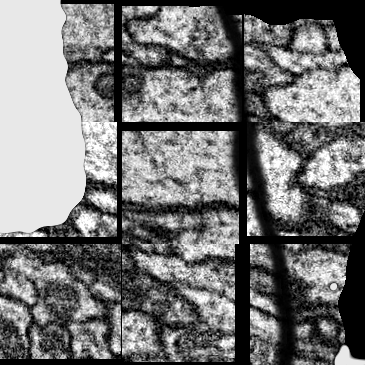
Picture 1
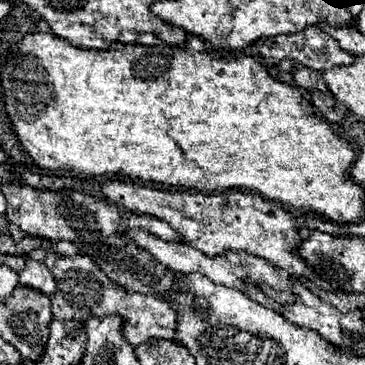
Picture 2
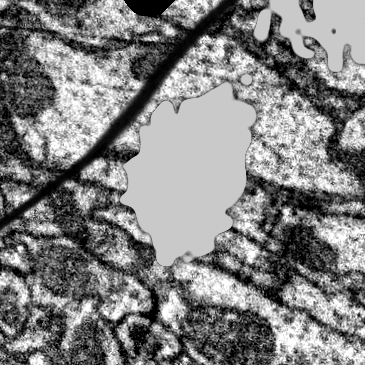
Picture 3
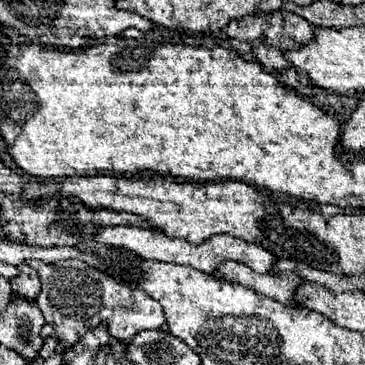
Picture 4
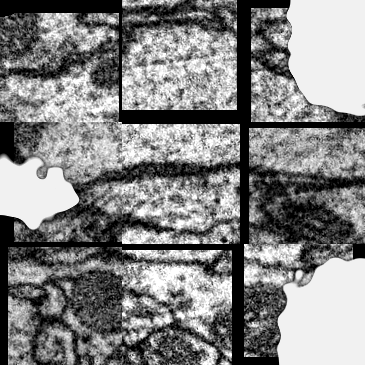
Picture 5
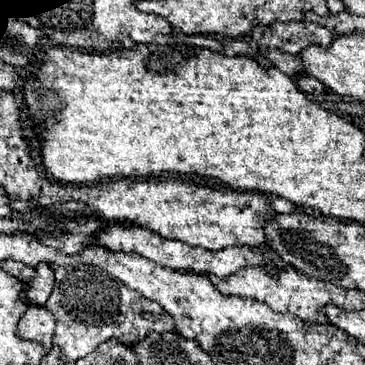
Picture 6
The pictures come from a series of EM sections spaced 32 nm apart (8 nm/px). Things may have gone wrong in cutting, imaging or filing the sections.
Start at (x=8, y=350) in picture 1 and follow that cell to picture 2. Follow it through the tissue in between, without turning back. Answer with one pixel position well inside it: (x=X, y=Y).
(x=23, y=320)

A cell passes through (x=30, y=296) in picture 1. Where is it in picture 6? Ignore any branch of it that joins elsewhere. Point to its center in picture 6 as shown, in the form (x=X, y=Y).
(x=39, y=291)

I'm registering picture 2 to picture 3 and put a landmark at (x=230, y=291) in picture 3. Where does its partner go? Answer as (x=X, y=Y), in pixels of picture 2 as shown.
(x=246, y=310)

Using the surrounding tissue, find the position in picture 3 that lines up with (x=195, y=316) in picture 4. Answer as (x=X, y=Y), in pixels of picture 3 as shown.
(x=183, y=303)

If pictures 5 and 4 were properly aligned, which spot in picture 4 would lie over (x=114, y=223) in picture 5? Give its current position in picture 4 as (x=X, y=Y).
(x=92, y=217)

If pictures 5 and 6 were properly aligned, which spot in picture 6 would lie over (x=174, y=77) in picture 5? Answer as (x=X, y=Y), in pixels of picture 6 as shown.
(x=217, y=108)

